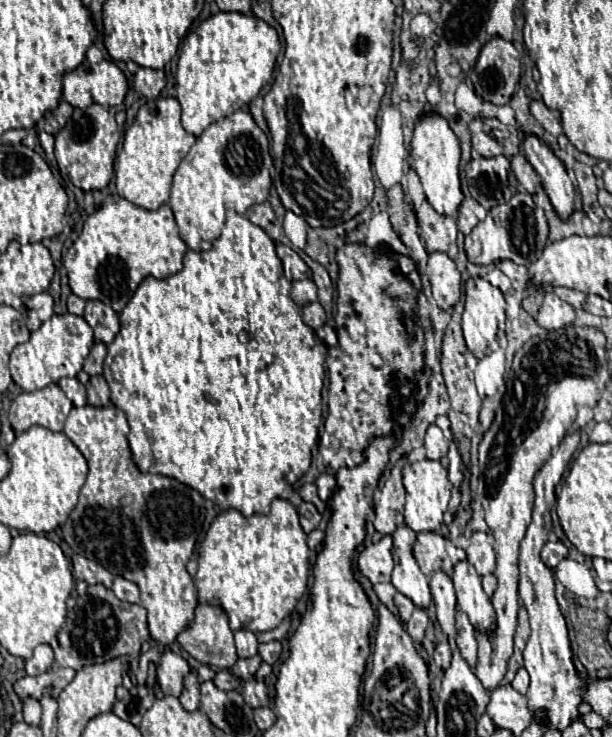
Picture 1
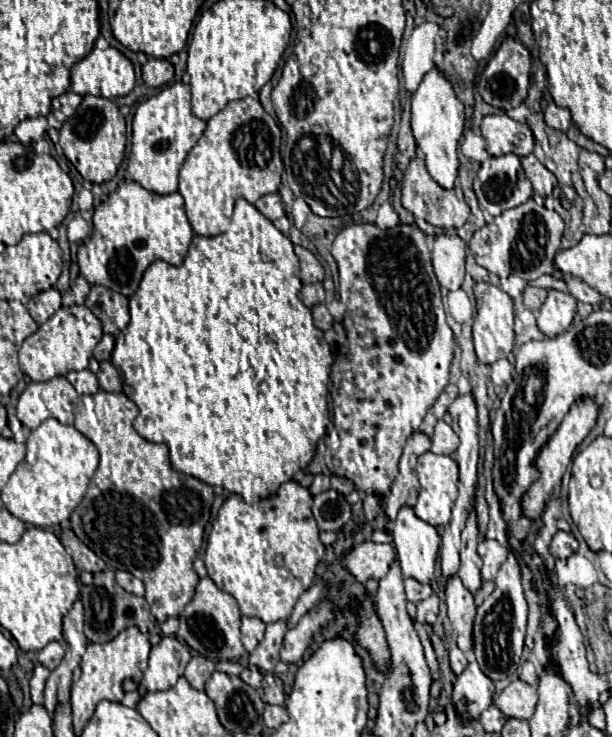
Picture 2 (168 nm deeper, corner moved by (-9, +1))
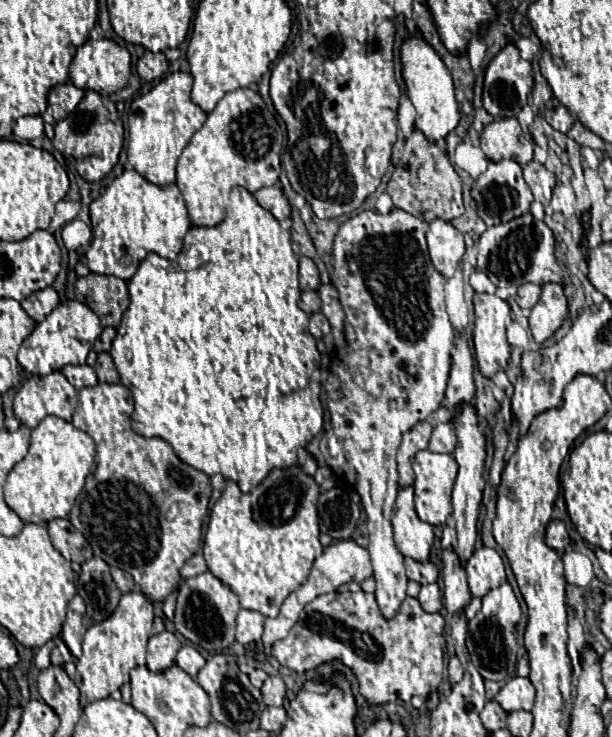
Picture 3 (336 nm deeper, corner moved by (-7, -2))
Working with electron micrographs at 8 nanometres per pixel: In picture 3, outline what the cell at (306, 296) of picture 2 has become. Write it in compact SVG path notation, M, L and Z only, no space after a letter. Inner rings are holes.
M309 290L309 292L303 292L300 296L298 306L307 314L321 310L321 300L319 300L319 294L315 291L317 290Z

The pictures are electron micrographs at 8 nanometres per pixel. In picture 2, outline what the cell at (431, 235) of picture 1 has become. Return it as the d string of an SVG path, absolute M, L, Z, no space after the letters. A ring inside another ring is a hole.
M413 157L403 173L401 203L415 217L423 217L427 223L441 227L441 229L447 229L447 231L461 227L469 219L469 207L467 207L465 199L459 199L455 189L443 189L441 185L435 185L435 179L427 173L427 167L423 165L421 157Z

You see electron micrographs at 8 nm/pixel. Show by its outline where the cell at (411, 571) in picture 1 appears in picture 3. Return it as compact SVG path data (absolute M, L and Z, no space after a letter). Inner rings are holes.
M405 488L397 494L397 502L393 508L393 534L399 552L405 558L413 558L415 562L427 562L435 534L433 526L421 522L413 508L413 488Z

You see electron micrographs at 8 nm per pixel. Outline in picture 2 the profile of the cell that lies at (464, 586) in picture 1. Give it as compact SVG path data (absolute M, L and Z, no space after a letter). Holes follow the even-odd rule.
M471 505L471 513L467 517L465 529L461 533L461 567L459 567L459 577L463 581L463 585L475 593L481 587L481 557L477 555L477 537L479 537L479 529L477 529L477 515L475 509Z

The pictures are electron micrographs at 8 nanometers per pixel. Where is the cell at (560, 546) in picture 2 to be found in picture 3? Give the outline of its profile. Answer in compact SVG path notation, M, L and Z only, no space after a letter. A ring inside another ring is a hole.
M553 520L553 522L547 526L545 542L547 542L547 546L553 548L559 556L563 556L563 552L569 548L571 540L569 540L569 534L567 534L565 524L563 524L561 520Z

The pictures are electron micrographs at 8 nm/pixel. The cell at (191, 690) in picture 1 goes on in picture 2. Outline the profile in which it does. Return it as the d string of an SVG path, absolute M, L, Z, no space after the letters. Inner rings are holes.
M195 655L191 657L191 661L187 663L187 669L185 669L185 679L195 687L195 689L203 689L205 681L211 677L211 673L215 671L215 665L203 657L203 655Z

